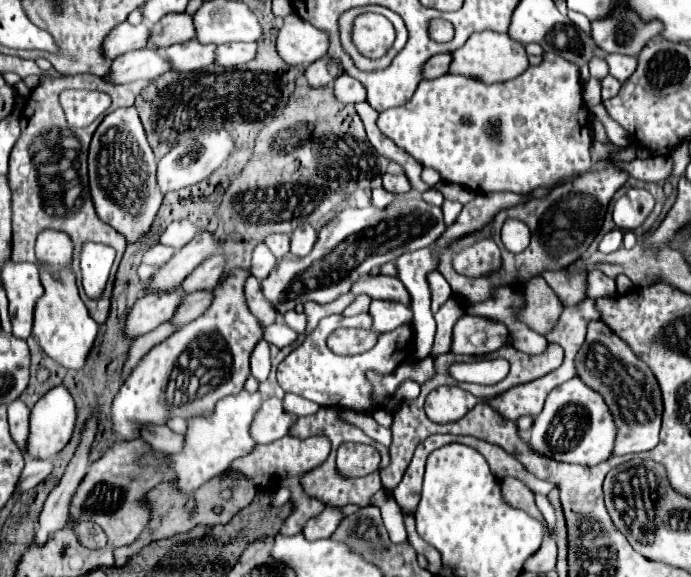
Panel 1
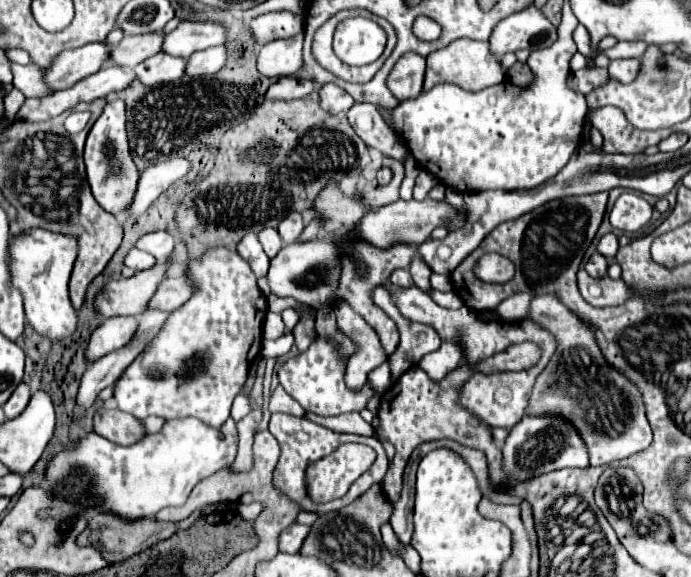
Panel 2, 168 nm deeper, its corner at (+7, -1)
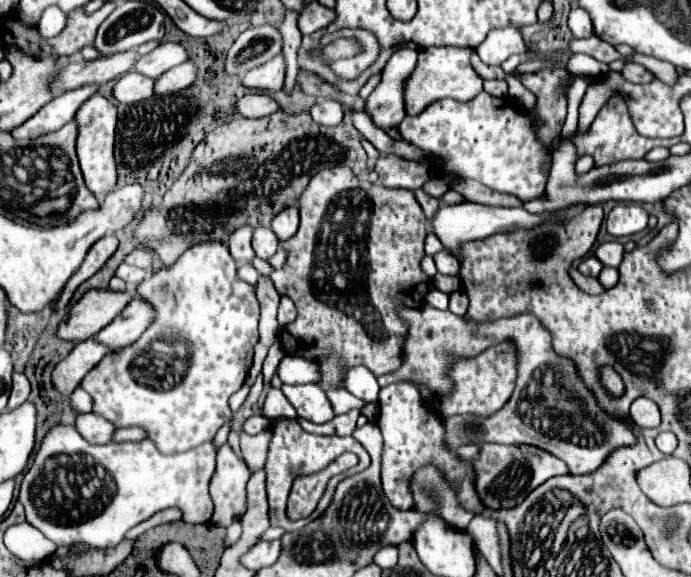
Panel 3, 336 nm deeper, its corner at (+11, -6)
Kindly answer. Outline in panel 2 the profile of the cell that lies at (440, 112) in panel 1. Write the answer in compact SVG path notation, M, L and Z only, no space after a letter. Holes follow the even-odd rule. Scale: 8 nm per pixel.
M569 3L563 5L563 21L559 25L559 39L547 49L535 49L529 55L529 69L533 69L533 81L527 87L513 85L511 81L503 81L501 85L487 87L483 91L465 91L453 83L435 85L429 91L423 91L415 99L405 99L391 111L389 125L399 135L405 129L405 141L411 155L417 163L433 173L441 183L459 193L469 191L517 191L517 189L533 189L545 183L549 177L555 177L571 159L571 155L579 149L583 137L583 123L587 117L587 101L585 95L575 93L567 85L569 77L569 61L575 55L577 47L571 39L575 27L579 25L577 17L569 9Z

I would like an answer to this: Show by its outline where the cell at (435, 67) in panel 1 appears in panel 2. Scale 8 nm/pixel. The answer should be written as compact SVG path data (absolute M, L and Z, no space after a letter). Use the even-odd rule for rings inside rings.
M409 53L407 57L401 57L401 61L397 61L393 75L389 75L387 79L387 85L399 101L405 101L405 97L417 97L417 93L423 91L423 79L425 57Z

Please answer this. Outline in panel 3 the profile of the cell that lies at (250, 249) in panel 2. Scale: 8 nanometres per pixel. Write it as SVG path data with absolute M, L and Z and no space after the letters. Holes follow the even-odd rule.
M241 226L231 234L229 250L231 250L231 256L235 258L237 264L247 264L255 256L253 248L251 248L251 236L253 236L251 226Z

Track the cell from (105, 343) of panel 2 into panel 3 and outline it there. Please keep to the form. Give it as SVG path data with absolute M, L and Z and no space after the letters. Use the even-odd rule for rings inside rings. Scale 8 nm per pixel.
M89 338L87 342L77 344L69 356L65 356L51 374L53 386L57 392L61 392L63 396L73 394L73 390L79 386L79 382L83 380L83 376L107 354L109 350L105 350L105 346L97 344L93 338Z

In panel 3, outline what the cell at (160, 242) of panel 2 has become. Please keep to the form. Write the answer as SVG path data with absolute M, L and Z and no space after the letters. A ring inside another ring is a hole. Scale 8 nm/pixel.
M137 248L125 258L125 262L141 266L141 268L149 268L153 264L153 254L149 254L149 250L145 250L145 248Z

